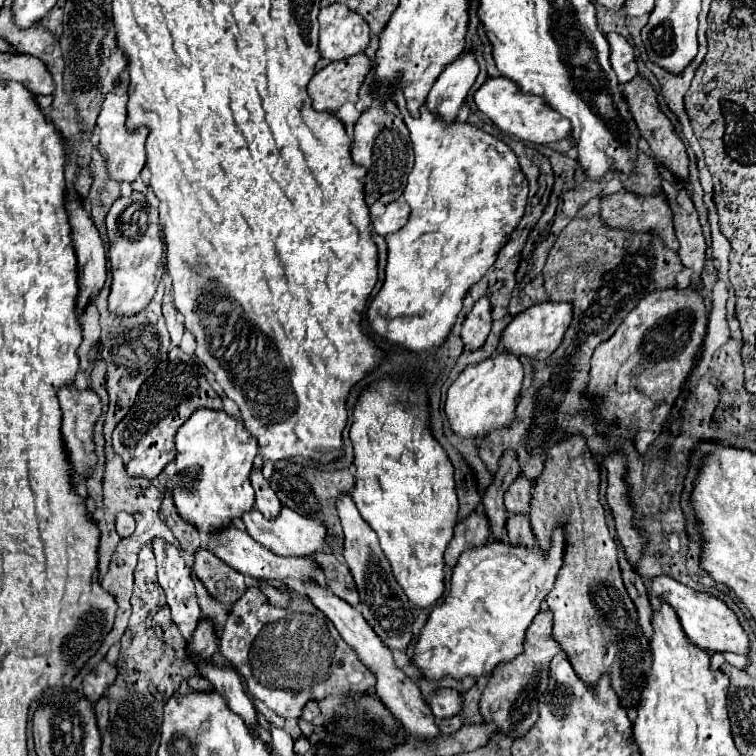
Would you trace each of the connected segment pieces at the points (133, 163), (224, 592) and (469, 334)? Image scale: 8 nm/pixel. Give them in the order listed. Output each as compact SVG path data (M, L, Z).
M118 84L104 100L102 110L98 114L96 126L100 128L100 144L98 150L104 156L106 162L106 172L112 180L116 182L134 182L142 168L144 168L144 128L140 128L138 132L130 134L126 130L126 88L122 88L122 84Z
M202 548L194 556L192 572L204 584L208 594L216 602L224 604L228 612L230 612L230 606L248 590L248 584L240 572L232 570L218 556L214 556L212 552L202 550Z
M480 298L474 304L472 312L466 316L466 320L462 322L462 342L468 352L478 350L486 342L490 324L492 324L490 302L488 302L488 298Z

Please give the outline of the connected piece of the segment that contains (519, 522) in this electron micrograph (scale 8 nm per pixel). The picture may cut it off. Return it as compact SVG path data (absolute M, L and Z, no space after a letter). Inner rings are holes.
M510 516L506 524L506 532L508 532L506 542L512 546L522 546L522 548L536 546L534 534L530 528L530 520L526 516Z

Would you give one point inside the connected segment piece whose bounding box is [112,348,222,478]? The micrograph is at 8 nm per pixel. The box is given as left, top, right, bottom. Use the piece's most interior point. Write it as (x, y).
(145, 438)

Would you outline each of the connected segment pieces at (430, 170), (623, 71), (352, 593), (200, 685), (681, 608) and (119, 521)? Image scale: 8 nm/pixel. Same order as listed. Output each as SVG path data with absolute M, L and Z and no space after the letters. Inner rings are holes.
M394 92L394 98L410 130L416 154L408 186L402 194L410 206L410 218L400 232L386 236L386 280L376 298L370 302L368 324L376 336L388 340L392 346L406 348L408 352L430 352L444 346L462 310L464 296L484 278L496 262L498 250L508 242L510 234L524 216L528 182L512 148L502 140L470 124L440 124L440 120L436 120L436 116L432 116L432 112L424 106L420 108L420 116L412 118L404 108L400 92Z
M610 32L606 34L606 40L610 44L610 64L612 64L612 70L616 72L620 84L632 80L632 76L638 74L636 70L636 60L634 60L634 48L630 46L630 42L616 34L616 32Z
M330 552L326 554L320 554L320 556L312 556L320 568L324 568L324 578L326 578L326 584L328 588L340 596L342 600L346 600L348 604L356 606L358 604L358 592L356 592L356 584L350 576L350 570L346 566L346 562Z
M192 676L192 678L184 680L180 684L180 688L178 688L178 692L182 692L184 696L190 694L190 692L212 692L212 690L214 690L212 684L206 678L202 678L202 676Z
M654 576L648 580L652 582L650 590L646 590L650 606L654 610L658 610L662 606L662 602L668 604L676 612L688 642L692 642L696 648L702 648L706 652L734 652L734 654L748 652L748 636L742 630L736 614L726 606L726 602L722 602L720 598L710 596L710 594L694 592L692 588L676 582L670 576Z
M120 512L120 514L116 516L116 532L118 532L122 538L130 536L130 534L134 532L134 518L132 518L130 514L126 514L126 512Z

